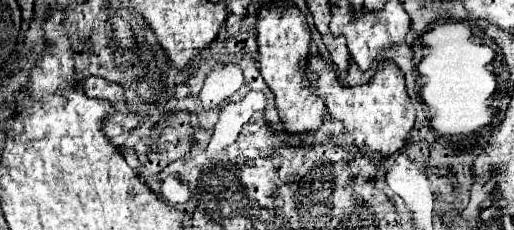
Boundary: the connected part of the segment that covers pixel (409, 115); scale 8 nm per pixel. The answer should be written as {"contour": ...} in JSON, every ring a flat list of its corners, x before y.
{"contour":[[314,55,308,61,308,71,318,73,320,79,314,85,316,95,320,95,326,101,328,113,346,125,348,135,354,139,354,145,378,151,380,155,392,155,404,147,414,127,414,105,410,103,404,85,404,75,398,65,384,61,376,67,376,73,368,83,356,87,348,87,346,83,338,81,338,71,320,55]]}

